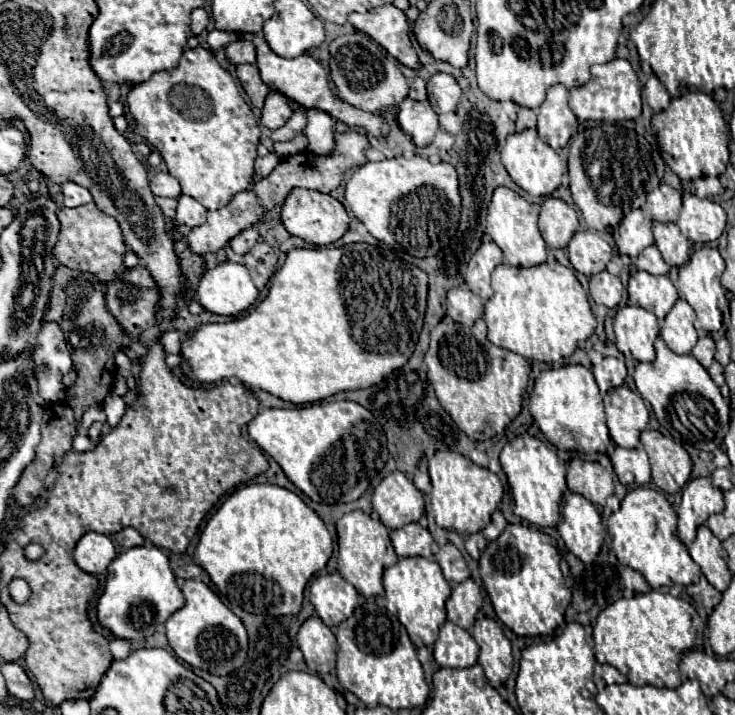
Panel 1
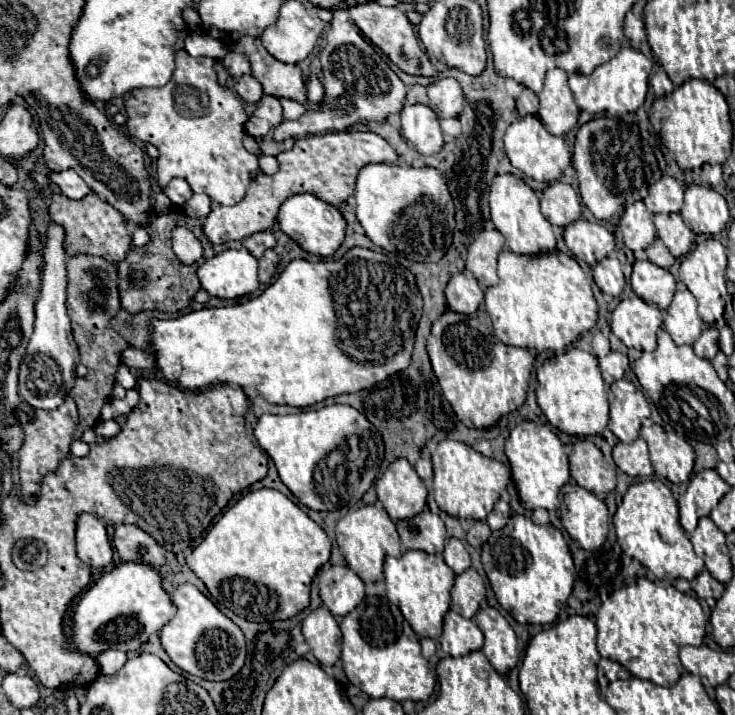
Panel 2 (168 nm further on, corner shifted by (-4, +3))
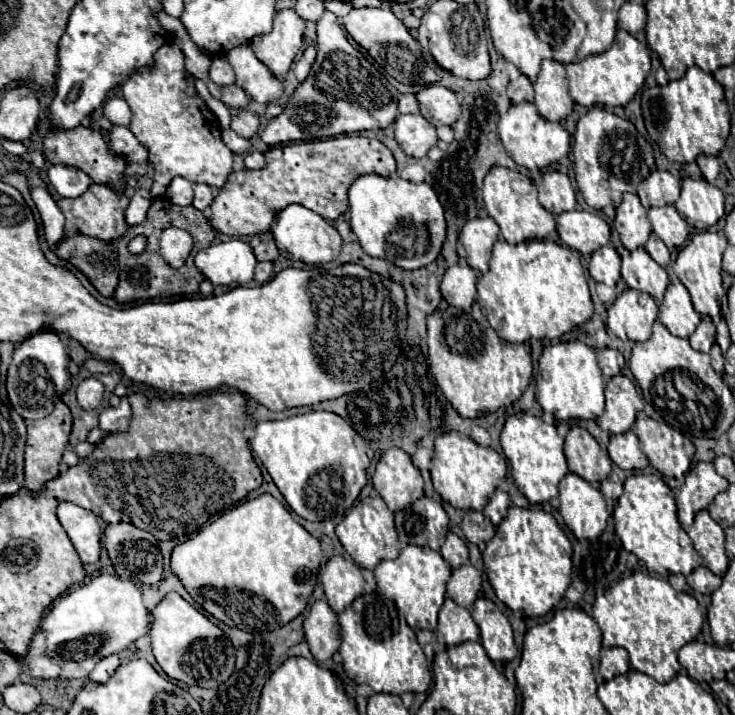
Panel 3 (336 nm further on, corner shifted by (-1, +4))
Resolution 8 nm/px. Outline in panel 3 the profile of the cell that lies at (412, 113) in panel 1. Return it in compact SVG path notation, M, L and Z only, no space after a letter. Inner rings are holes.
M421 113L399 115L395 119L395 141L409 157L425 157L437 145L437 131Z

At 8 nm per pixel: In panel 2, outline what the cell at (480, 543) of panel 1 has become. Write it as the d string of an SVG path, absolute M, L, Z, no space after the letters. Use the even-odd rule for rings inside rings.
M476 520L476 522L472 524L472 528L468 530L468 534L466 534L466 540L468 540L474 548L480 548L480 546L488 540L488 536L490 536L490 526L488 526L484 520Z

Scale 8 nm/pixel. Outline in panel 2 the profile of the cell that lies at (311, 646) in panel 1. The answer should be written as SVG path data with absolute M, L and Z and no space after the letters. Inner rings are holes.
M320 606L306 616L302 634L320 664L332 666L340 658L342 634L336 618L328 612L328 608Z

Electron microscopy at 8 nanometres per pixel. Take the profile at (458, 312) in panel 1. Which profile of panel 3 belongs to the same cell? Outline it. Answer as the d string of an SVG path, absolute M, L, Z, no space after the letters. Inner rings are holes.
M459 261L457 265L449 267L441 281L441 293L449 305L469 311L469 307L473 305L473 301L477 297L475 271L465 261Z

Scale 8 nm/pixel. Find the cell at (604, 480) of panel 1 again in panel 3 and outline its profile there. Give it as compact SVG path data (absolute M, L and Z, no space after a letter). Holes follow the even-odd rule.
M571 427L565 437L565 457L569 471L581 475L585 481L599 487L599 481L610 474L613 462L606 449L583 429Z

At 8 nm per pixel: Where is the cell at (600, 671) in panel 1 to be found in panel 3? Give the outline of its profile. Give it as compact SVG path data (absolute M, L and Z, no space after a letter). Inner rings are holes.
M611 647L611 649L601 649L601 667L599 672L603 679L613 679L617 675L625 675L629 671L629 659L627 651L621 647Z

